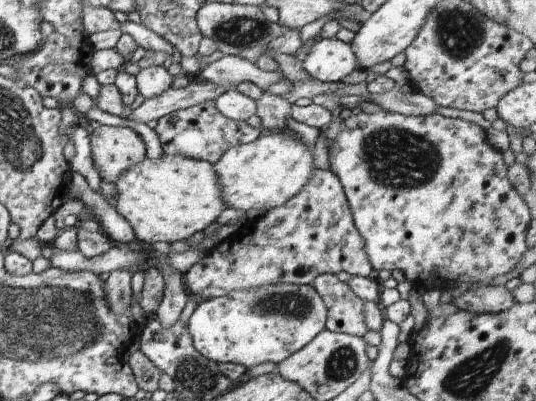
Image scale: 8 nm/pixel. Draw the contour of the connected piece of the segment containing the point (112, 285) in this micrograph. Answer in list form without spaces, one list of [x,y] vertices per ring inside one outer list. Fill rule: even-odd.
[[[118,269],[105,276],[105,299],[115,315],[121,315],[131,307],[131,277],[128,269]]]

